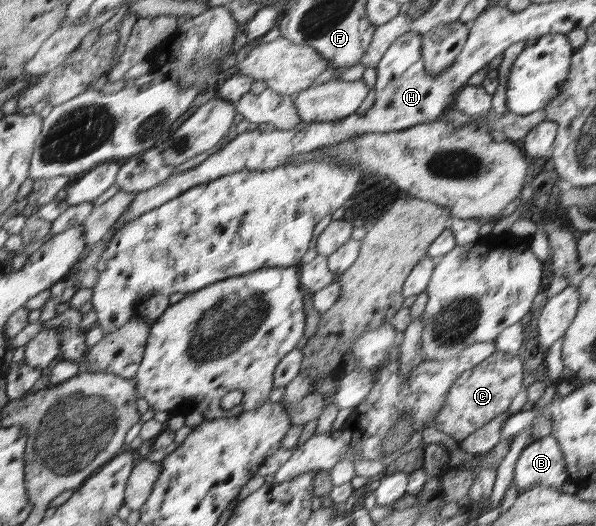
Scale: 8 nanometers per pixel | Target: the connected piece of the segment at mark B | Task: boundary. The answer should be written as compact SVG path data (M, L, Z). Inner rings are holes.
M553 435L532 441L521 451L512 485L517 487L519 495L535 486L549 486L561 489L569 479L564 455Z

